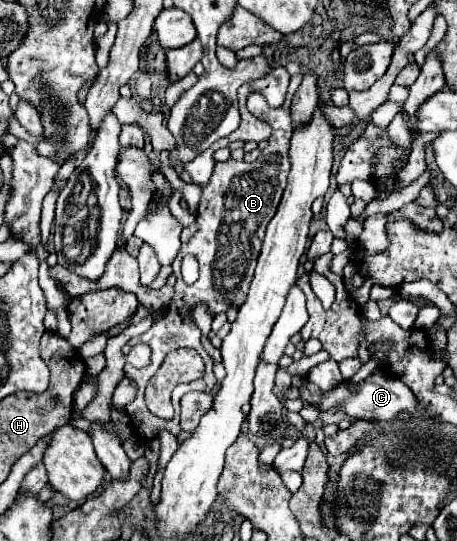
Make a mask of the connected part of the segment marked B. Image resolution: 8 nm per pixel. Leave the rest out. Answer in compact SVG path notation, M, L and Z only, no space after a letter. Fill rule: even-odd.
M301 74L291 76L286 100L276 110L270 108L268 102L260 94L248 96L248 110L256 118L270 124L270 128L272 128L272 136L268 138L268 146L260 152L258 160L254 160L252 164L246 164L242 160L226 160L226 162L216 164L210 182L202 188L202 200L200 200L200 206L198 206L198 212L196 212L198 232L186 244L182 244L178 258L172 264L176 284L174 284L174 296L172 296L168 308L162 312L164 318L154 322L148 332L128 340L128 344L122 348L124 356L138 342L146 342L152 348L152 362L150 362L148 368L138 370L130 364L124 366L124 374L134 378L136 384L138 384L138 396L132 404L126 406L126 412L132 416L132 428L134 428L134 434L138 436L140 444L148 444L152 438L158 438L160 430L168 430L172 436L178 436L182 432L180 418L174 416L168 422L160 420L144 404L146 384L158 372L158 368L162 366L168 352L178 350L178 348L196 348L196 352L202 356L202 360L206 364L206 382L208 382L206 390L210 392L216 384L216 378L214 378L214 372L212 372L214 362L200 344L200 328L192 320L192 310L198 304L206 304L210 314L216 316L220 312L226 312L230 306L240 308L242 302L246 302L248 286L254 278L256 258L260 254L260 246L262 246L262 238L266 234L266 226L274 218L276 208L278 208L280 198L282 198L282 192L286 188L286 178L288 178L288 172L290 172L288 148L290 148L290 136L292 136L290 102L292 102L302 79ZM184 252L192 252L200 262L200 278L192 286L186 286L182 276L180 276L180 262L182 262Z

